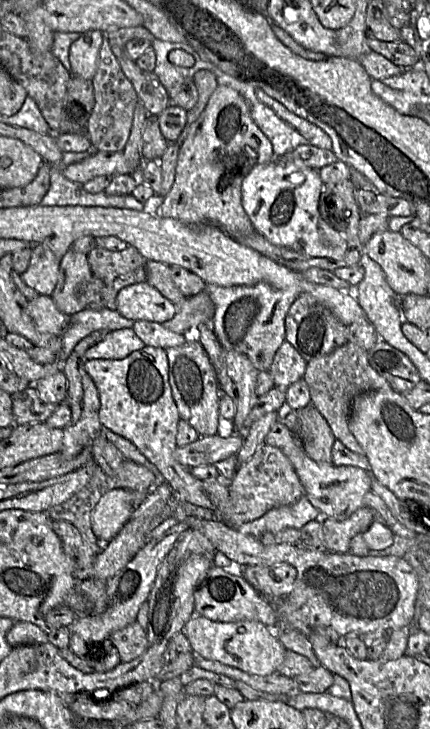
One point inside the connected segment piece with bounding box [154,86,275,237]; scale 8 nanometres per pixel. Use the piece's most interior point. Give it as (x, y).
(223, 145)

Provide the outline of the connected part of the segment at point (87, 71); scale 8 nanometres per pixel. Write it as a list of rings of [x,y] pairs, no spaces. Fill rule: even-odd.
[[[99,30],[87,31],[71,44],[69,60],[72,75],[90,81],[93,79],[104,35],[105,33]]]

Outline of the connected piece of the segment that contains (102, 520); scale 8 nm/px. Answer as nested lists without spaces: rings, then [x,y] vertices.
[[[122,488],[105,493],[91,514],[91,528],[97,539],[102,543],[113,539],[148,494]]]

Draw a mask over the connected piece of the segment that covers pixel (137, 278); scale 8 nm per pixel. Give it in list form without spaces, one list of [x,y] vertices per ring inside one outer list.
[[[95,246],[87,260],[92,274],[103,282],[103,306],[110,310],[116,310],[116,297],[122,288],[147,280],[147,260],[133,246],[120,251]]]

